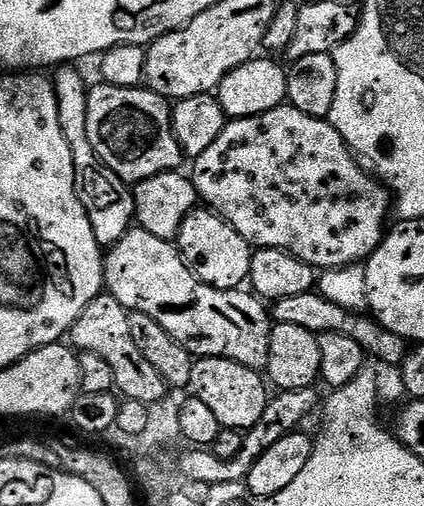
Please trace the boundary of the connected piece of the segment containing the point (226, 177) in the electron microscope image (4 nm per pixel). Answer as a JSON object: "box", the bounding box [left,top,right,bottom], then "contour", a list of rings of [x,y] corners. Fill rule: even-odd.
{"box":[190,104,389,272],"contour":[[[287,104],[253,118],[229,121],[222,136],[191,165],[190,177],[199,201],[226,219],[249,246],[285,250],[320,272],[352,268],[371,258],[389,225],[388,187],[365,169],[331,122],[306,116]]]}

